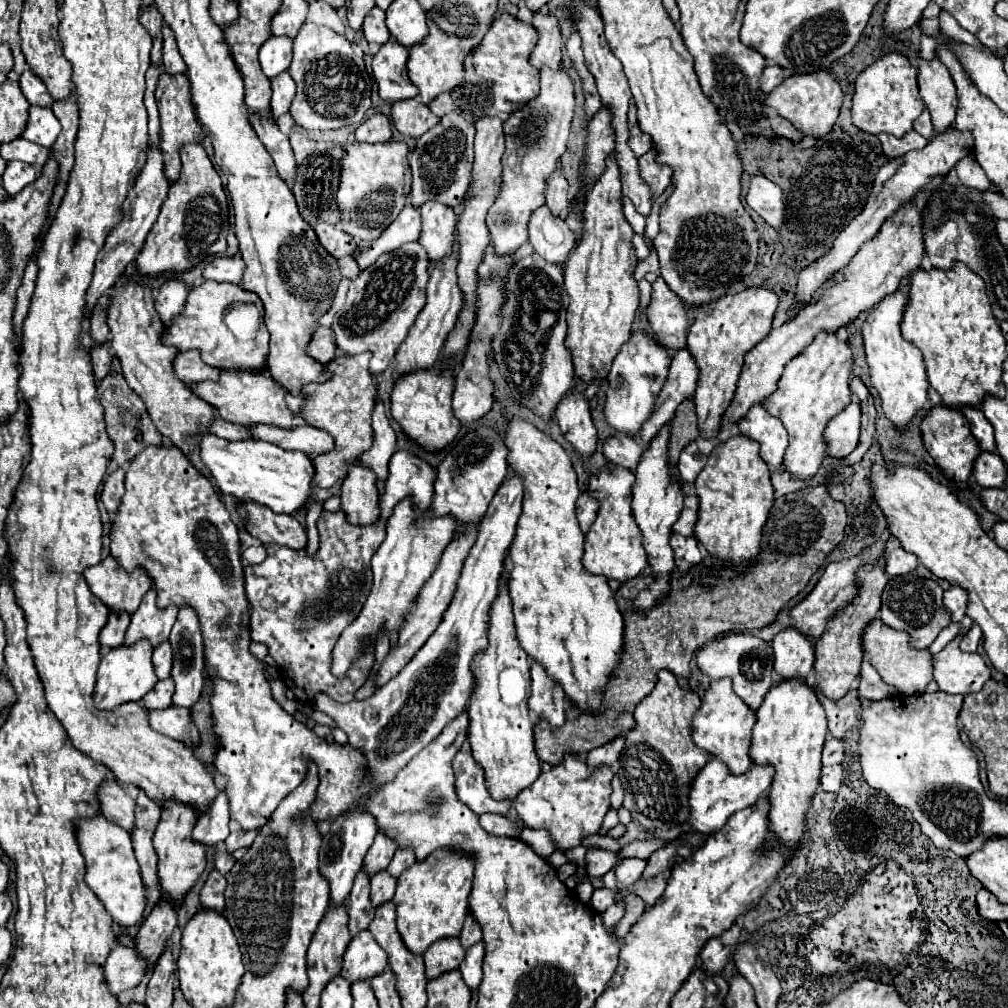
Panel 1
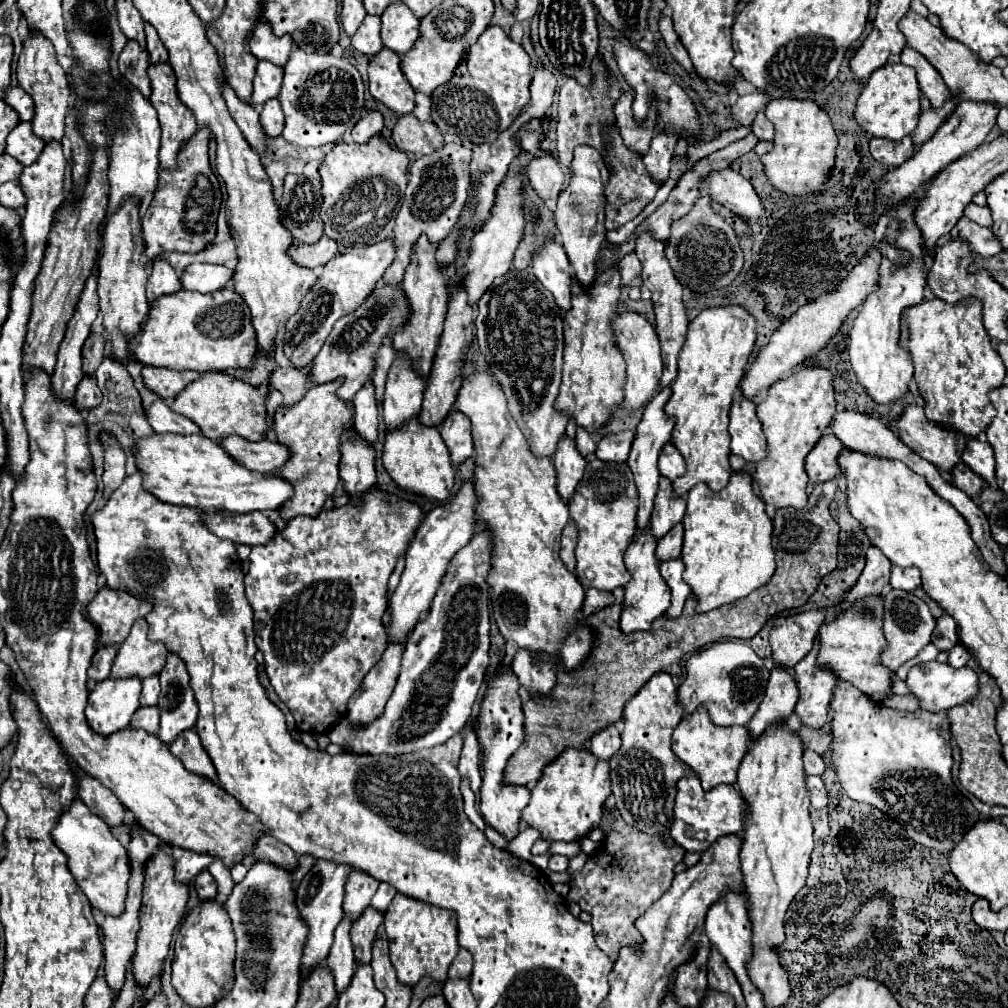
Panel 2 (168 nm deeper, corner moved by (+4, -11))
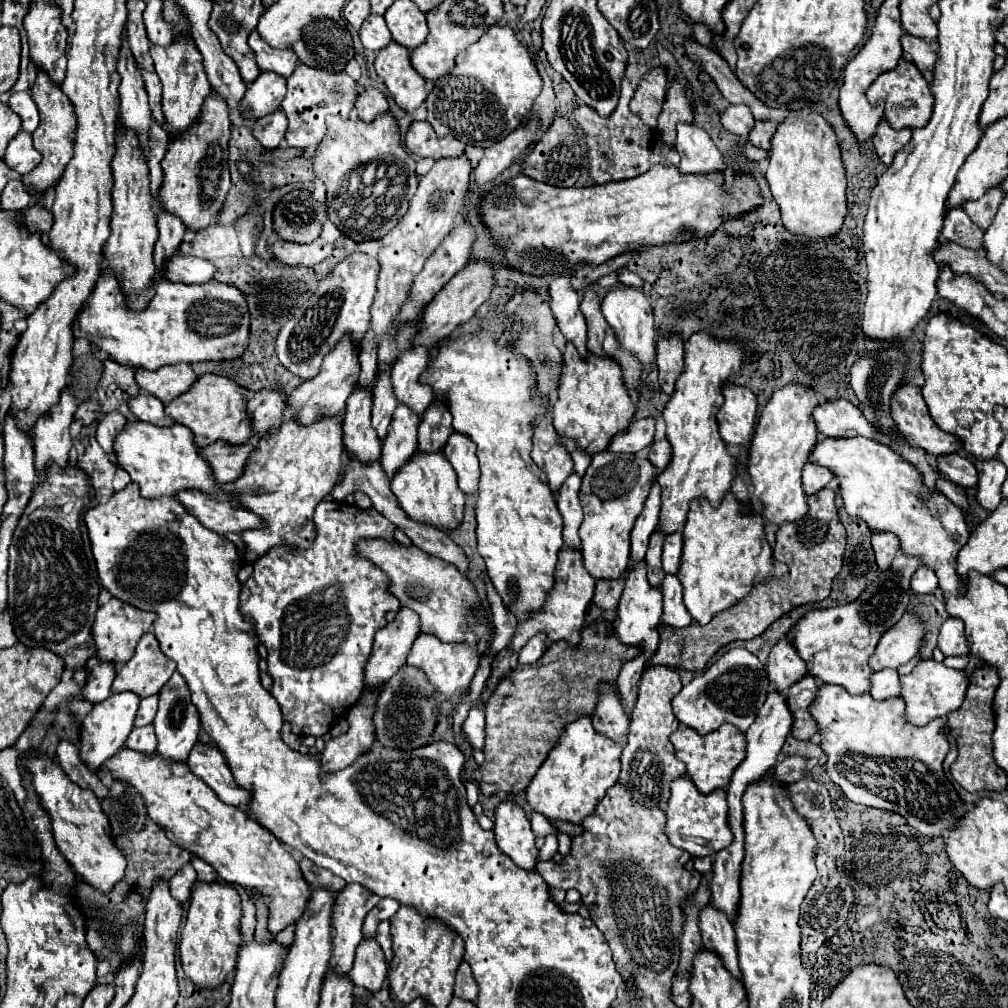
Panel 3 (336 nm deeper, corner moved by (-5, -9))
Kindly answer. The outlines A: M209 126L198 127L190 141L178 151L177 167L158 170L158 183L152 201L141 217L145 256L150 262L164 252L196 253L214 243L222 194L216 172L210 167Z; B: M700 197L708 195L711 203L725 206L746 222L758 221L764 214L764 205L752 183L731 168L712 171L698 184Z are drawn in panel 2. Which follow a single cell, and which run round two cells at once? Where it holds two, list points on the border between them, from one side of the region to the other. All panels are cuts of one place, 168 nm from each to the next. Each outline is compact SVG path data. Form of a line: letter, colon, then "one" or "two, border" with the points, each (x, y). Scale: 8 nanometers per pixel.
A: one
B: one

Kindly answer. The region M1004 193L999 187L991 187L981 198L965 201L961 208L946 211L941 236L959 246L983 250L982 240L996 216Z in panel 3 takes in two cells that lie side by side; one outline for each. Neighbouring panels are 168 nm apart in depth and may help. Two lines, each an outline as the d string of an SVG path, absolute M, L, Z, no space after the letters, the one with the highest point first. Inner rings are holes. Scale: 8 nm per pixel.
M991 187L981 198L965 201L963 210L974 224L982 230L988 230L1001 205L1004 193L999 187Z
M963 207L946 211L941 236L959 246L973 250L983 250L982 240L984 240L986 230L982 230L974 224L965 213Z

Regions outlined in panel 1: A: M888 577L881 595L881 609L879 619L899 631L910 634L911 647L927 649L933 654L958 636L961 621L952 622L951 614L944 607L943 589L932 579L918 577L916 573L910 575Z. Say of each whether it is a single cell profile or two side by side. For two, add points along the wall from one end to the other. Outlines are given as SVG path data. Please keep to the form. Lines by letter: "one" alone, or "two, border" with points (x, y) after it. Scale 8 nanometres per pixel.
A: two, border (951, 622), (935, 637), (929, 648)

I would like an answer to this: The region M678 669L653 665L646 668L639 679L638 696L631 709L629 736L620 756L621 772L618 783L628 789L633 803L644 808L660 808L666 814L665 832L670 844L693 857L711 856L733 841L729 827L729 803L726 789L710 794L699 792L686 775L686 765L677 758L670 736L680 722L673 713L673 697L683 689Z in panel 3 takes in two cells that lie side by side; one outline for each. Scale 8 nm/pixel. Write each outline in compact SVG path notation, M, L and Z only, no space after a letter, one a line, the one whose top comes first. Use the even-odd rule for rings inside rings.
M653 665L646 668L639 679L638 696L631 709L629 736L620 756L621 772L618 783L628 789L633 803L644 808L666 810L670 797L670 784L676 778L686 776L686 765L677 758L670 736L680 722L673 713L673 697L683 689L678 669Z
M689 775L676 778L670 784L670 797L666 804L665 832L670 844L681 851L689 852L693 857L711 856L733 841L733 831L729 827L729 803L726 801L726 789L717 789L710 794L699 792Z

